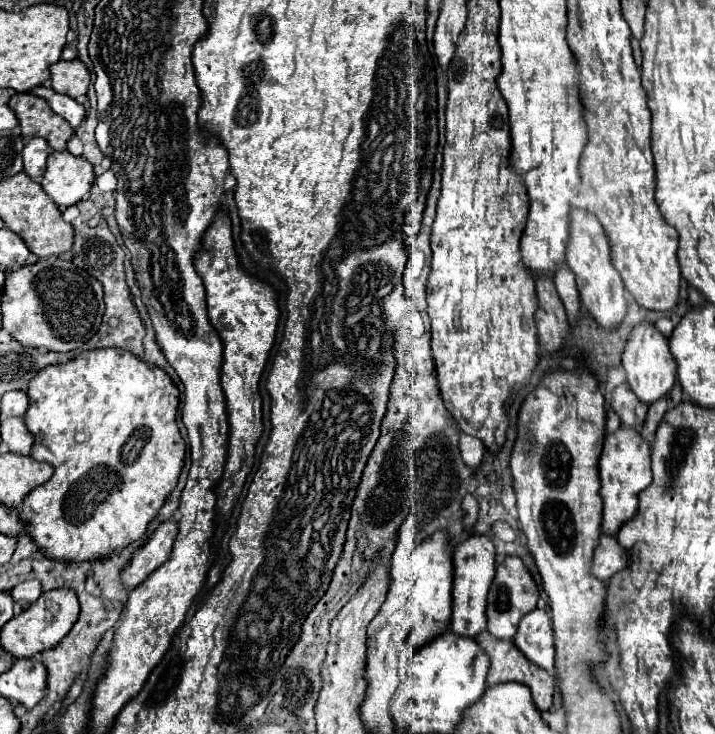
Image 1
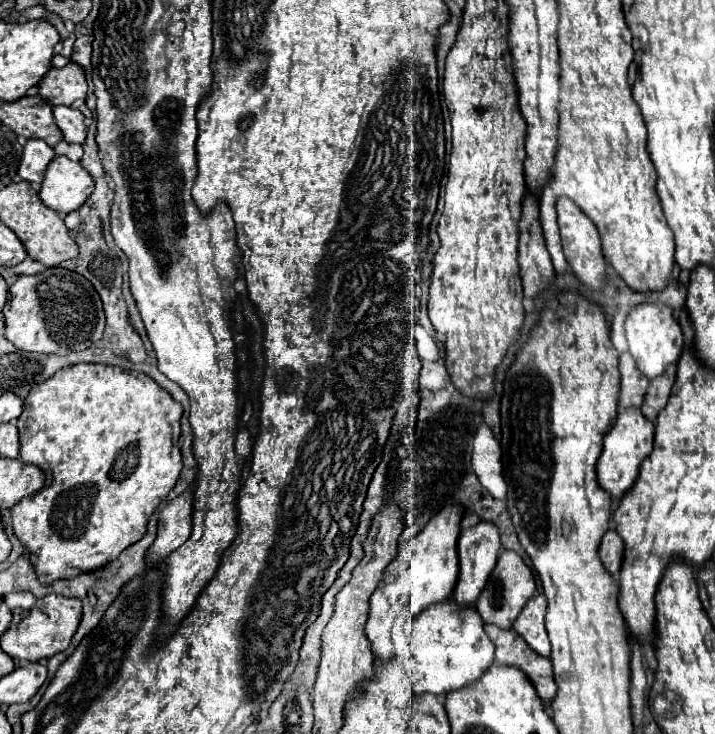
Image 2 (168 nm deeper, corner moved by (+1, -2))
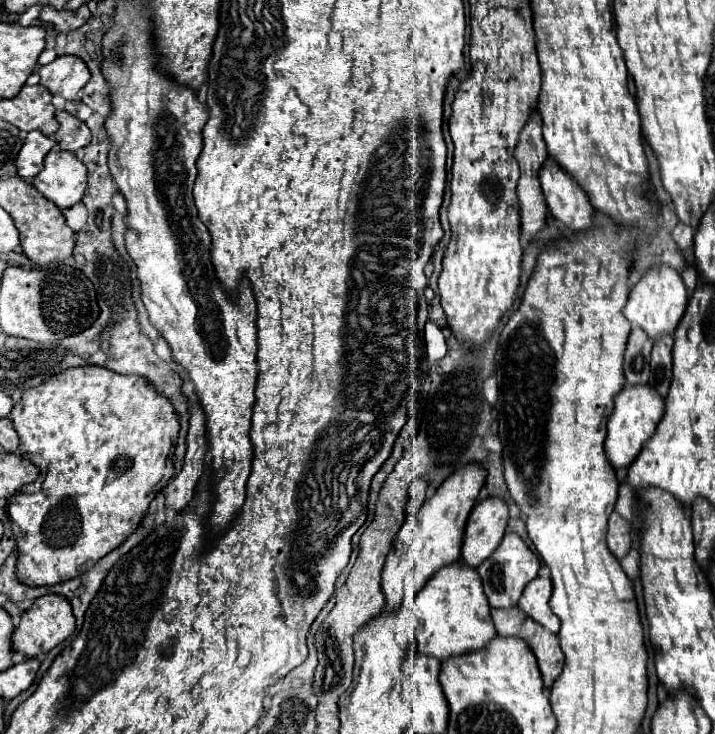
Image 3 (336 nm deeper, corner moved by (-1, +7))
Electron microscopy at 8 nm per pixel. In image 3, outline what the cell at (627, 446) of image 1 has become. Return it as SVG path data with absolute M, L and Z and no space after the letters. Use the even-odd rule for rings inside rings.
M625 385L615 397L615 409L607 421L607 439L605 439L605 455L613 469L629 467L639 455L643 443L651 439L657 429L657 423L663 415L663 399L655 389L647 385Z

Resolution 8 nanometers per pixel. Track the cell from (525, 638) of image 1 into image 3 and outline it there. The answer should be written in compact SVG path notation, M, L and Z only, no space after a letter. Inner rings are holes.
M537 577L525 587L517 607L523 613L527 613L533 621L543 625L549 633L557 633L559 619L553 615L553 611L549 607L549 595L551 595L551 579Z

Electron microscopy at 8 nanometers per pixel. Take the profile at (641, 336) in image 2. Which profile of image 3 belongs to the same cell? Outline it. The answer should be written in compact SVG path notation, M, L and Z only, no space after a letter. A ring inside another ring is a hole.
M651 267L641 279L639 283L631 289L629 293L629 301L623 309L623 315L627 317L627 321L633 325L633 327L639 327L647 333L649 339L657 341L661 339L663 335L673 335L675 327L679 325L685 309L687 309L687 291L685 291L685 285L681 281L681 275L671 269L671 267Z

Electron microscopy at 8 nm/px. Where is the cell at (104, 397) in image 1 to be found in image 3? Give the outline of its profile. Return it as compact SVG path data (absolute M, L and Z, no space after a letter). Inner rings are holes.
M93 365L71 367L67 371L61 371L59 375L49 377L41 385L23 391L21 401L15 403L9 417L13 419L13 427L19 435L19 441L21 441L19 443L21 455L41 469L39 479L35 483L23 487L19 493L15 493L9 499L9 505L7 505L7 513L9 513L9 519L11 519L11 529L13 529L13 535L17 539L17 547L19 547L17 575L23 583L29 583L29 585L55 585L59 581L67 581L67 579L73 579L73 577L85 573L103 555L107 555L109 551L119 547L131 535L131 531L135 531L135 527L139 525L139 521L147 513L149 503L155 499L155 495L175 475L173 445L175 445L177 433L179 433L179 417L177 417L171 401L163 399L155 391L155 387L151 387L151 383L147 383L147 379L139 379L139 375L119 375L115 371L107 371L105 367L93 367Z

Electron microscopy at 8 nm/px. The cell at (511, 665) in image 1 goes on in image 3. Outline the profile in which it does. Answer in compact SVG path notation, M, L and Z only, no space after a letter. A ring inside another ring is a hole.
M517 607L511 609L491 609L491 617L501 637L523 639L537 657L539 671L547 683L555 681L563 669L563 653L557 635L545 631L539 623L523 615Z

